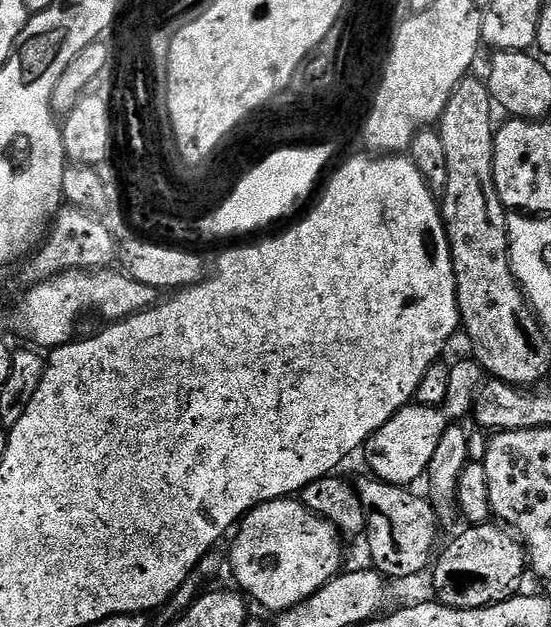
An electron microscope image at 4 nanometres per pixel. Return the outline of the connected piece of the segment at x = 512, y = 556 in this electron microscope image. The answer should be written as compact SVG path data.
M494 521L470 525L465 529L467 531L460 532L446 548L441 548L433 564L437 602L456 609L480 609L493 603L508 601L512 596L519 594L523 590L522 578L528 575L528 556L522 540L513 531Z

